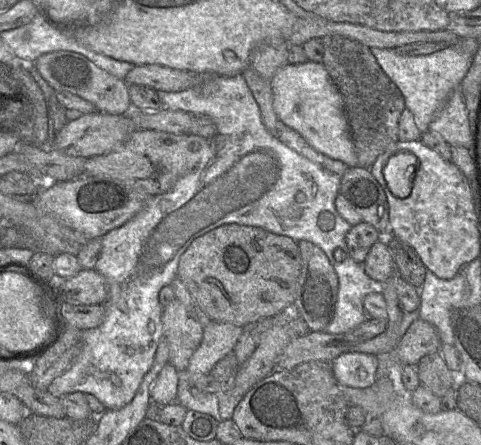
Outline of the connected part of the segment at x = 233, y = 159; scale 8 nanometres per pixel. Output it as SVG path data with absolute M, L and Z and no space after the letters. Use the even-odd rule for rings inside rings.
M242 75L211 76L197 89L156 93L163 109L187 112L194 117L209 117L217 131L211 139L213 157L204 166L180 177L168 192L148 196L135 216L101 237L101 253L94 269L105 278L108 286L108 297L102 304L104 320L98 327L82 331L78 356L63 374L51 382L47 391L55 397L73 392L89 393L109 410L121 408L133 399L153 364L158 343L163 337L163 307L159 302L159 291L177 278L179 259L189 245L213 229L226 224L252 226L296 242L308 241L318 246L326 254L339 282L335 314L324 331L328 334L345 334L364 323L368 319L363 307L364 299L381 286L367 276L363 264L355 262L349 255L346 234L352 226L335 208L341 177L298 154L265 127L259 105ZM325 213L330 213L334 221L334 228L330 231L322 231L318 227L318 219Z

